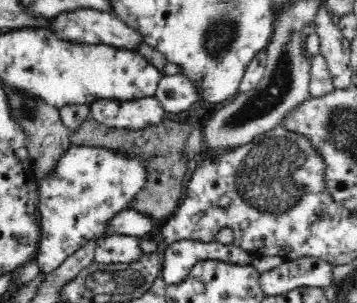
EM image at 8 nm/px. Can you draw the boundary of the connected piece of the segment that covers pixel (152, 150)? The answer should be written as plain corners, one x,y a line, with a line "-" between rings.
168,117
160,125
148,126
136,131
110,128
98,121
88,119
80,125
79,129
70,132
70,143
72,146
106,147
129,155
132,153
141,155
147,165
147,184
132,200
129,207
161,220
168,219
178,209
186,193
184,179
188,173
186,171
190,159
185,147
192,129
192,126
170,120

